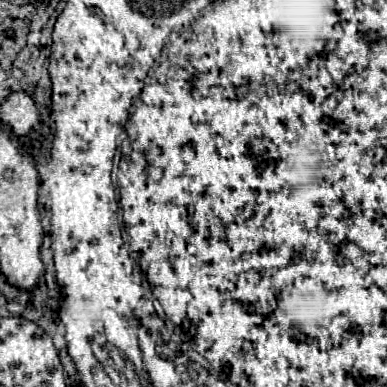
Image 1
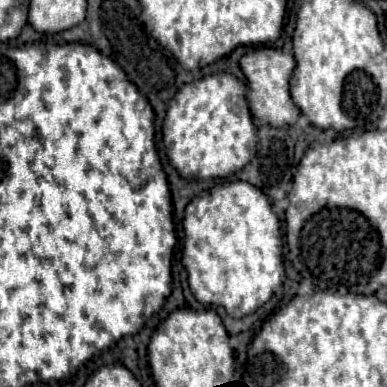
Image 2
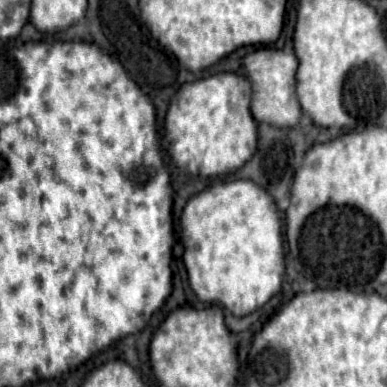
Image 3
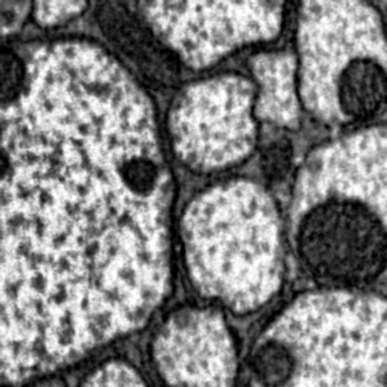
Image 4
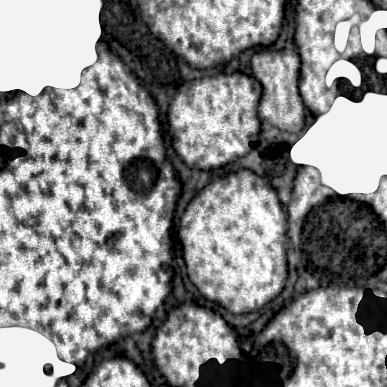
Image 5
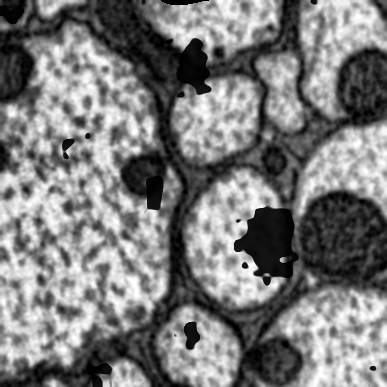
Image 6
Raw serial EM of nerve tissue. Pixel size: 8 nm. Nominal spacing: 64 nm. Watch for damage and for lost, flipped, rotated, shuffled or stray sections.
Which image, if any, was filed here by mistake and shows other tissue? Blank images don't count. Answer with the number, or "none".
1

